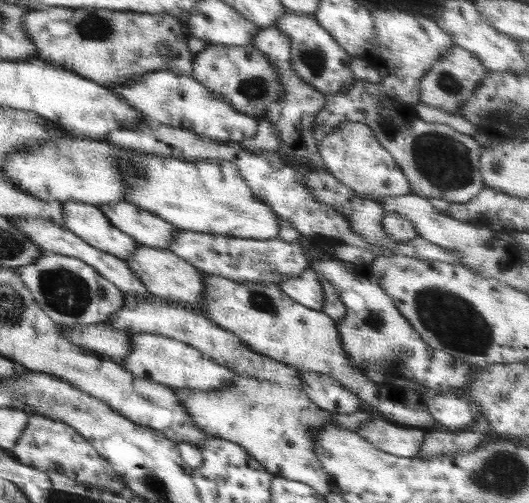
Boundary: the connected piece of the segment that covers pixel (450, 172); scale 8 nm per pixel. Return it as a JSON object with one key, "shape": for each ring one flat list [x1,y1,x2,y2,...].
{"shape":[[357,79,345,93,326,94,325,101,325,106,315,118,311,135,320,141,343,122,368,125,379,144,395,158,407,176,411,193,445,199,450,203,465,203,486,187,479,169,481,148,473,136,459,133,453,124,429,123,419,119,415,109,390,98,379,84]]}

